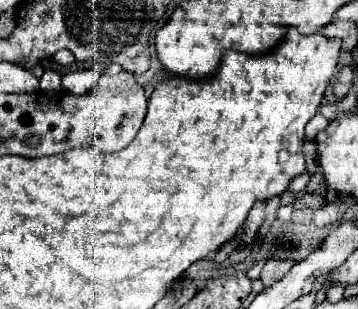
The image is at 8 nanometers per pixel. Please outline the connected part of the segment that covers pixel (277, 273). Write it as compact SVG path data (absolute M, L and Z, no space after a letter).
M267 260L263 270L261 270L261 276L259 280L265 284L265 286L271 286L273 282L281 280L289 270L291 270L293 262L291 260Z

